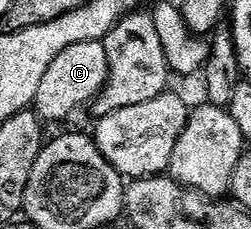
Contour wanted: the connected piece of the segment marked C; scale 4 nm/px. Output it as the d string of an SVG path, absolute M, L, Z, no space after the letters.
M87 41L74 43L74 47L66 47L50 67L46 67L46 75L42 75L42 83L38 83L38 95L34 102L34 112L45 123L64 121L71 113L76 113L84 104L95 102L104 90L108 78L108 60L103 41Z

